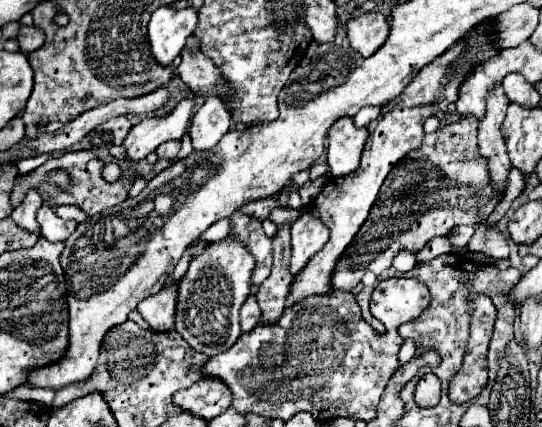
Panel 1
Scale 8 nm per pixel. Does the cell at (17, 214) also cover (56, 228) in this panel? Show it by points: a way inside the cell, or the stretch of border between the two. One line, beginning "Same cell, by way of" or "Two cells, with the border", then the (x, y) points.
Two cells, with the border (39, 232), (40, 224), (36, 219), (36, 215), (38, 214), (38, 209), (40, 209), (45, 200)

